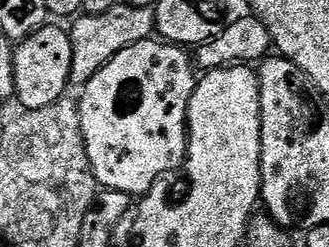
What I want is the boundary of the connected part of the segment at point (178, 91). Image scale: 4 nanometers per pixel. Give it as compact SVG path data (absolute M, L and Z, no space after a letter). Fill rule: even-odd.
M148 40L138 42L113 56L97 76L93 76L87 82L82 91L83 98L78 99L79 115L81 116L81 132L85 136L85 148L89 152L89 164L95 173L95 181L103 190L116 190L132 196L146 196L156 189L155 181L162 176L163 170L175 170L187 161L187 109L191 103L191 97L197 85L197 67L192 55L182 46L173 46L162 40Z

